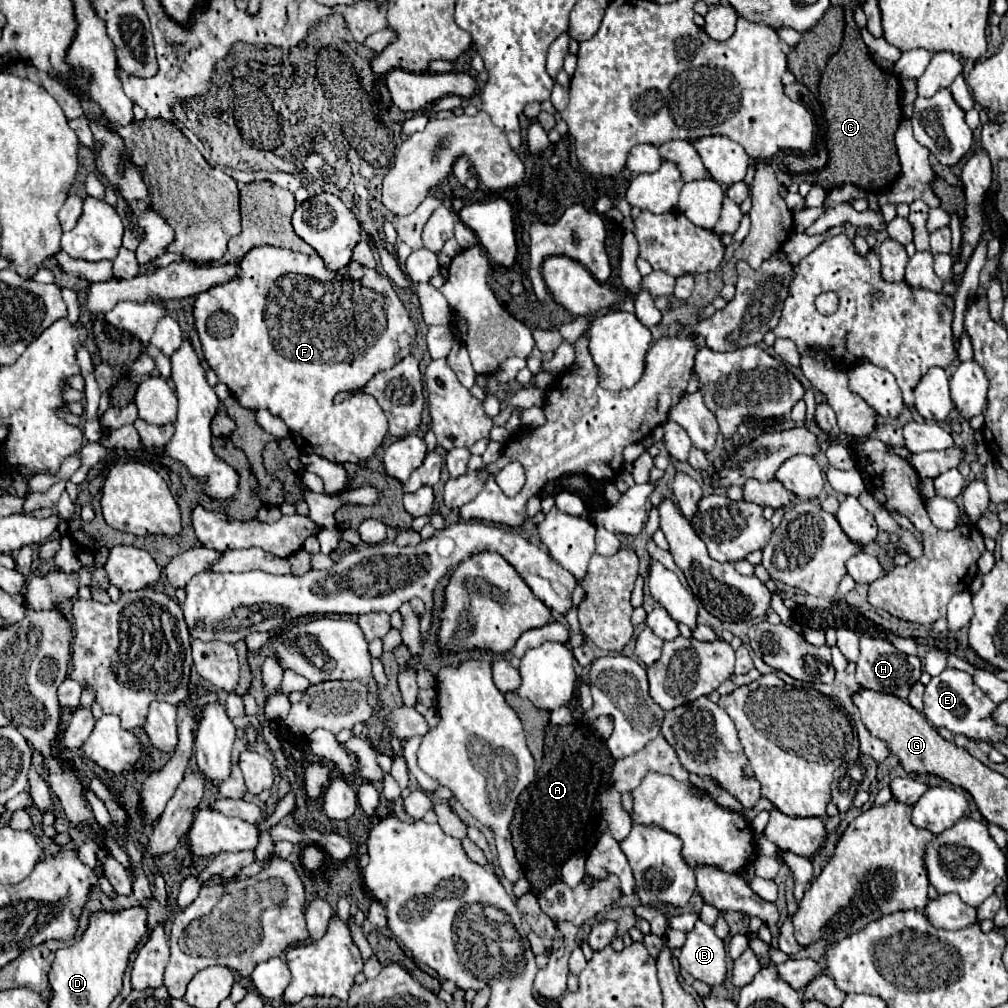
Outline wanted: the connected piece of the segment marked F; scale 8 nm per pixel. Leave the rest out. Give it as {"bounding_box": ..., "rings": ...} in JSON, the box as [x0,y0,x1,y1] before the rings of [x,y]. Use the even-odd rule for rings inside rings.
{"bounding_box":[193,244,415,464],"rings":[[[265,244],[251,248],[239,260],[239,270],[233,280],[195,296],[193,320],[203,356],[217,374],[218,381],[229,388],[244,408],[266,409],[279,416],[305,454],[319,454],[339,464],[357,464],[367,460],[383,442],[387,418],[373,396],[359,394],[345,402],[335,402],[335,396],[365,386],[373,374],[395,366],[411,354],[415,326],[387,276],[357,262],[331,272],[317,254],[305,256]],[[281,384],[289,388],[291,400],[287,404],[285,398],[281,404]]]}

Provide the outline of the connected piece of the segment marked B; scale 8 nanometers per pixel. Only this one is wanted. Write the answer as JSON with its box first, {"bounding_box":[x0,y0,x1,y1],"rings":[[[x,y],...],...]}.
{"bounding_box":[679,920,725,986],"rings":[[[697,920],[695,928],[687,932],[687,940],[679,954],[679,964],[693,978],[703,980],[709,986],[719,986],[725,980],[725,944],[715,934],[713,926]]]}

